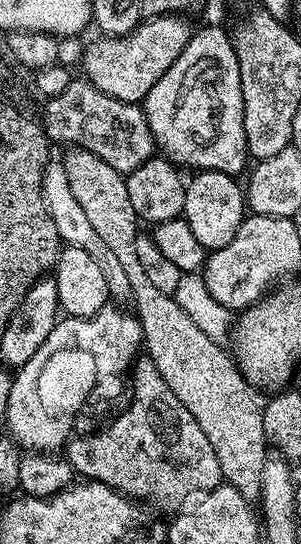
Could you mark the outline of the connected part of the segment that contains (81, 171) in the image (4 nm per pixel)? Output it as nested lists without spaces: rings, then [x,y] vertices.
[[[71,147],[70,152],[66,157],[61,157],[61,164],[64,166],[64,170],[68,174],[68,186],[72,186],[72,194],[76,197],[76,202],[80,202],[80,206],[84,209],[84,214],[88,218],[88,222],[96,230],[96,234],[101,240],[108,246],[108,250],[112,250],[112,254],[120,261],[120,266],[123,267],[124,274],[127,275],[128,284],[132,287],[132,306],[134,313],[138,320],[141,322],[141,332],[143,336],[143,347],[146,355],[149,357],[150,361],[154,366],[160,371],[160,376],[164,378],[164,382],[168,384],[168,388],[172,390],[172,394],[179,398],[180,402],[187,407],[188,412],[192,414],[196,422],[200,425],[200,430],[204,432],[208,437],[208,442],[211,443],[213,450],[216,453],[216,458],[220,464],[221,474],[223,476],[223,481],[227,484],[233,486],[234,489],[239,490],[244,494],[244,498],[251,502],[257,501],[261,497],[262,493],[262,480],[263,480],[263,470],[264,462],[266,461],[268,455],[268,441],[266,439],[266,431],[263,426],[263,416],[262,416],[262,406],[261,403],[257,402],[254,395],[255,391],[253,387],[243,378],[242,372],[239,371],[238,365],[235,364],[233,357],[226,351],[226,353],[221,349],[222,346],[214,341],[205,334],[204,331],[200,330],[196,322],[193,322],[192,318],[189,318],[188,314],[181,310],[178,303],[175,302],[174,297],[171,293],[164,292],[157,289],[153,285],[152,281],[147,277],[144,269],[142,269],[141,261],[136,258],[136,238],[140,235],[140,221],[136,210],[132,210],[132,202],[128,198],[128,186],[126,185],[126,176],[123,173],[117,172],[112,166],[107,164],[107,162],[102,161],[96,156],[96,154],[90,153],[86,149]]]

